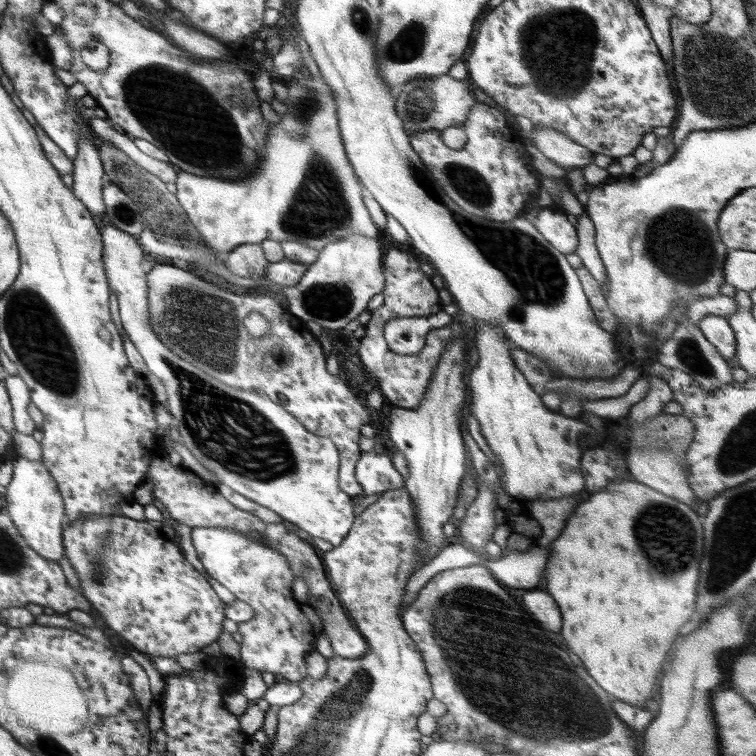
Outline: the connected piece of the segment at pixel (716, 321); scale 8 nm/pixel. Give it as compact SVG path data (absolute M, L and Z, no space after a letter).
M706 315L697 322L697 326L703 336L726 360L729 362L735 360L736 337L726 317Z

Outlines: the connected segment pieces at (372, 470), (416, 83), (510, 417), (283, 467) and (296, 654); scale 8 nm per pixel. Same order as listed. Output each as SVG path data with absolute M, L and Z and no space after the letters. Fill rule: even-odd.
M375 451L362 452L355 468L356 480L366 495L404 487L404 478L392 465L392 458Z
M442 74L409 80L396 93L395 107L396 114L403 120L404 132L443 131L448 126L462 126L475 102L466 82Z
M479 322L475 326L474 342L479 352L480 361L474 364L468 388L470 388L469 411L475 417L480 427L480 434L486 439L487 446L495 454L501 464L503 485L505 492L517 498L522 503L531 502L533 499L548 500L551 490L555 496L562 498L570 496L584 488L584 475L581 471L581 456L583 455L578 439L586 432L593 432L588 424L575 420L574 417L563 416L544 407L541 396L528 384L526 377L517 369L511 359L512 343L506 339L502 328L497 324Z
M106 222L100 228L100 232L103 240L102 261L106 269L108 285L118 297L120 324L134 347L142 355L149 375L158 377L165 386L167 392L165 406L174 418L174 425L180 433L180 442L192 452L194 458L204 468L216 476L218 483L226 484L234 492L257 502L260 506L270 508L284 520L308 532L312 538L316 536L330 542L334 547L340 546L356 516L354 516L354 502L351 496L339 487L340 452L336 445L325 436L312 434L304 428L303 424L300 424L299 420L272 402L272 399L261 390L249 391L228 386L200 369L196 370L194 365L176 356L164 343L160 342L150 326L148 282L146 281L148 266L144 259L146 252L141 247L138 237L122 232ZM284 474L288 474L288 480L280 480Z
M191 527L191 537L206 572L226 586L237 600L254 609L252 620L238 623L238 632L243 638L240 661L246 672L256 669L272 672L281 680L302 680L307 675L305 654L316 651L317 637L292 594L291 584L295 578L288 559L229 528Z

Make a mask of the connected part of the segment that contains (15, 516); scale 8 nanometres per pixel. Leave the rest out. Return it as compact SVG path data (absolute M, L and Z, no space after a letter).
M18 456L13 460L13 475L4 499L5 509L28 547L40 556L56 561L64 555L63 529L66 524L63 496L58 492L58 487L42 462Z

